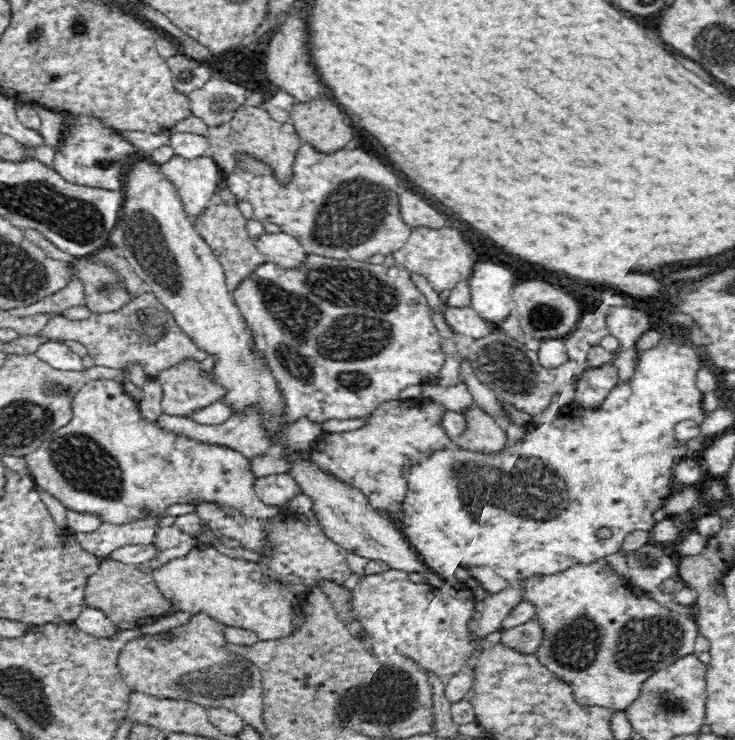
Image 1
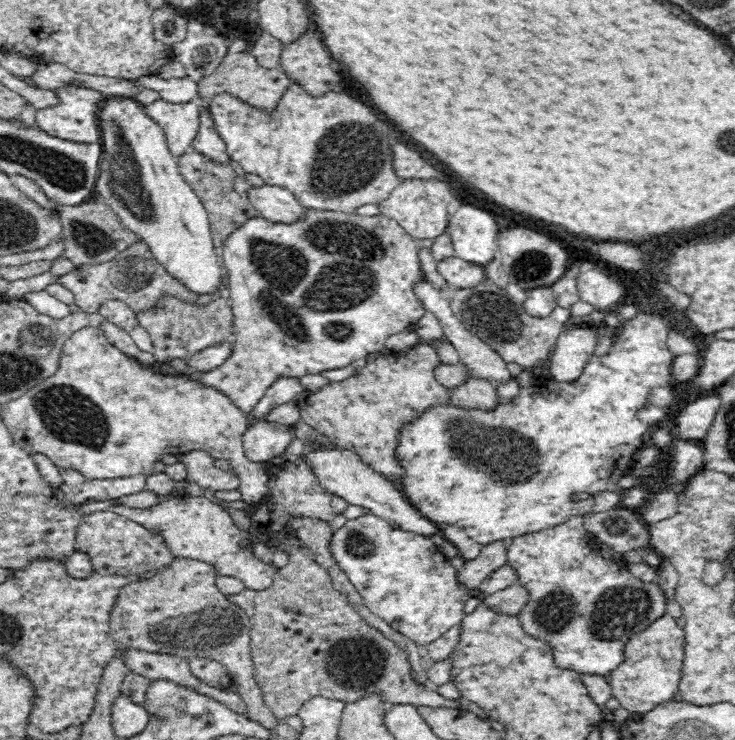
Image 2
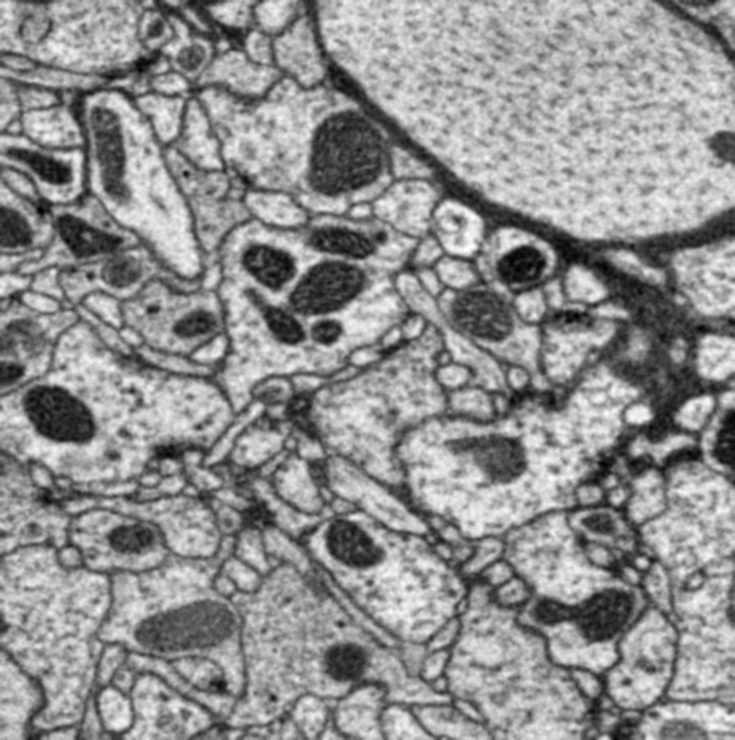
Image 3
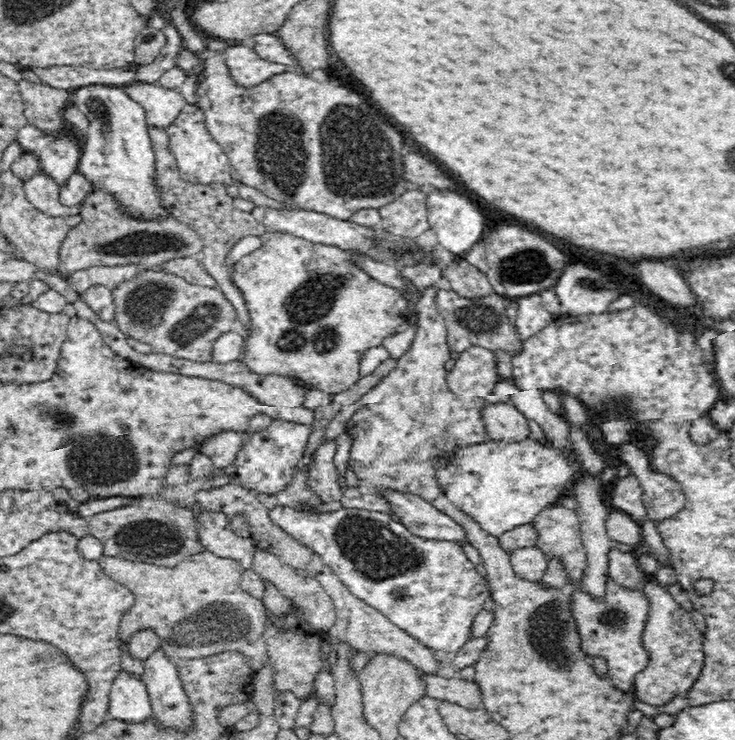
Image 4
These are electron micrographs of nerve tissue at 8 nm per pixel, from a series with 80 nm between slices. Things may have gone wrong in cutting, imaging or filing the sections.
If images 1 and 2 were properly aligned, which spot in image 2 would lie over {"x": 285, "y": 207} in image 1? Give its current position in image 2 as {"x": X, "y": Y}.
{"x": 270, "y": 155}

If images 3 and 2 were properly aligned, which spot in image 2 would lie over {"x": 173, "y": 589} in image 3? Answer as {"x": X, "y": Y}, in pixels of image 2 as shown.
{"x": 183, "y": 591}

